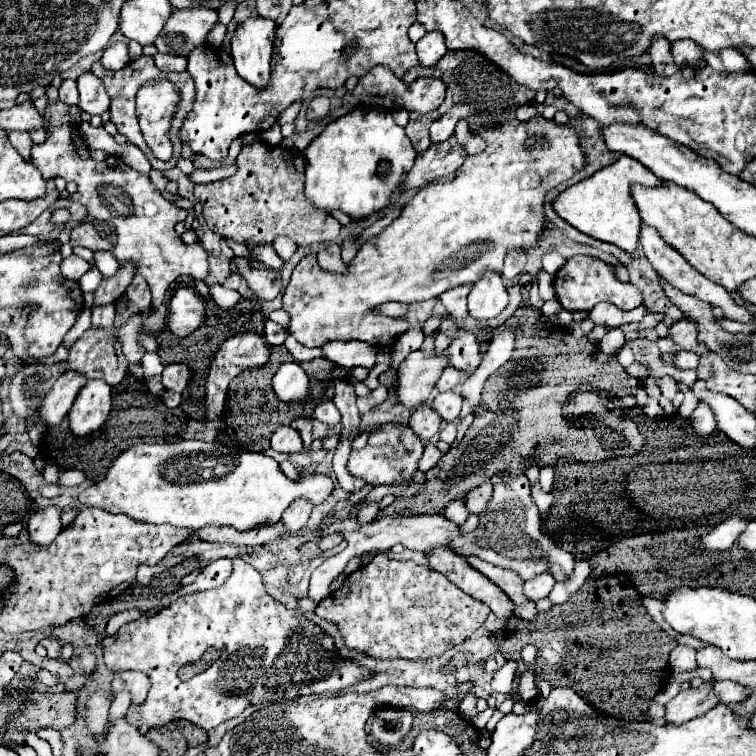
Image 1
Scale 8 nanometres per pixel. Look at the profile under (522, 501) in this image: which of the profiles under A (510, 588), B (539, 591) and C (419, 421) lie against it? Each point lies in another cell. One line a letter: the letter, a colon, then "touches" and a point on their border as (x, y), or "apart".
A: touches (495, 565)
B: touches (543, 573)
C: apart

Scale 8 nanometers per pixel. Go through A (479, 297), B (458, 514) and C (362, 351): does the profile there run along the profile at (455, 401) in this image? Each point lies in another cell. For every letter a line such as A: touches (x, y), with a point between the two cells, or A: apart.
A: apart
B: apart
C: apart

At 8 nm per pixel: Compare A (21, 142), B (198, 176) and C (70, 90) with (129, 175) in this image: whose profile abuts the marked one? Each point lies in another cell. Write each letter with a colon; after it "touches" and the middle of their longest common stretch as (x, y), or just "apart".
A: touches (30, 152)
B: apart
C: touches (63, 102)

